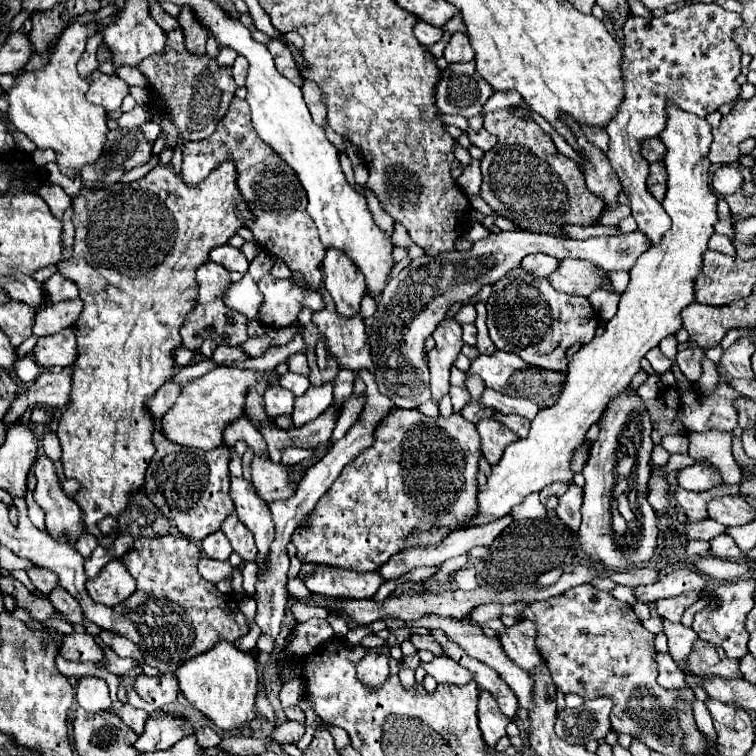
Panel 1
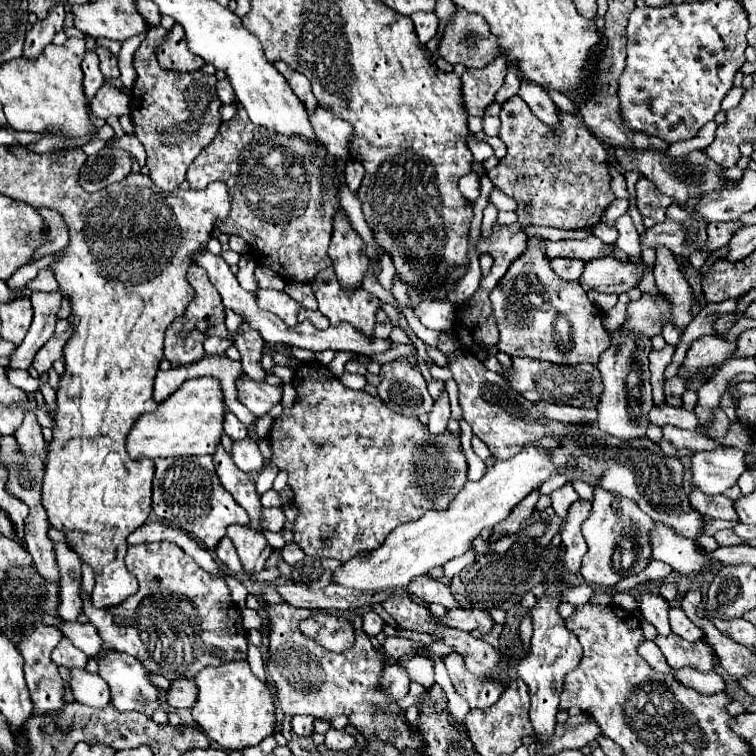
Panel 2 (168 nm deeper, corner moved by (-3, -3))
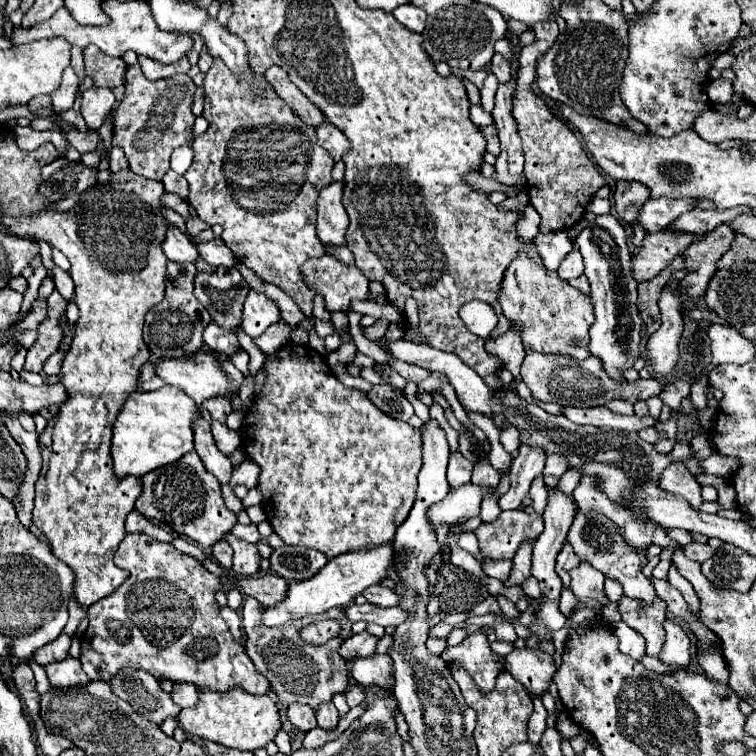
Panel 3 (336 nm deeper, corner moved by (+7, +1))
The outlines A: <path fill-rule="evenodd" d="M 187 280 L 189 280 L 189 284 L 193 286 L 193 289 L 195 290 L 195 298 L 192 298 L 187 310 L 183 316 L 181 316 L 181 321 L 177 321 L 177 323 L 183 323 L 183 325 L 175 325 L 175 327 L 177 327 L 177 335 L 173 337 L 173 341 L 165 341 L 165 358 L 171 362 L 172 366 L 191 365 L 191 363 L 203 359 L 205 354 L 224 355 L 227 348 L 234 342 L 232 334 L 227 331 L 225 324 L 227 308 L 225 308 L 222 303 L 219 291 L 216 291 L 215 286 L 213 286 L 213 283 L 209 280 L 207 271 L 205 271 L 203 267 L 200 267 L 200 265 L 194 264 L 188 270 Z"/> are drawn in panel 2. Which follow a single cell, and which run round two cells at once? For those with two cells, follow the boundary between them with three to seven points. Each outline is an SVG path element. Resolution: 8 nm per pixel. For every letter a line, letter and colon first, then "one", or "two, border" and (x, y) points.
A: two, border (232, 342), (218, 335), (211, 335), (203, 342), (205, 353)

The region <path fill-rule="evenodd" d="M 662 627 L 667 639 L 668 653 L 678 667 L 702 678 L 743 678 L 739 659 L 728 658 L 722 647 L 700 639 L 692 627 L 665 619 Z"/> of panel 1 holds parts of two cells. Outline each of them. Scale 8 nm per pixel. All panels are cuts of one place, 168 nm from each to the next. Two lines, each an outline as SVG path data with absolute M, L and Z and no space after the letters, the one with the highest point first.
M663 619L663 634L667 639L668 653L678 667L684 668L692 644L699 638L694 629L681 623L674 623Z
M696 638L695 644L692 644L692 651L688 654L684 670L702 678L743 678L739 659L728 658L722 647L713 646L700 638Z

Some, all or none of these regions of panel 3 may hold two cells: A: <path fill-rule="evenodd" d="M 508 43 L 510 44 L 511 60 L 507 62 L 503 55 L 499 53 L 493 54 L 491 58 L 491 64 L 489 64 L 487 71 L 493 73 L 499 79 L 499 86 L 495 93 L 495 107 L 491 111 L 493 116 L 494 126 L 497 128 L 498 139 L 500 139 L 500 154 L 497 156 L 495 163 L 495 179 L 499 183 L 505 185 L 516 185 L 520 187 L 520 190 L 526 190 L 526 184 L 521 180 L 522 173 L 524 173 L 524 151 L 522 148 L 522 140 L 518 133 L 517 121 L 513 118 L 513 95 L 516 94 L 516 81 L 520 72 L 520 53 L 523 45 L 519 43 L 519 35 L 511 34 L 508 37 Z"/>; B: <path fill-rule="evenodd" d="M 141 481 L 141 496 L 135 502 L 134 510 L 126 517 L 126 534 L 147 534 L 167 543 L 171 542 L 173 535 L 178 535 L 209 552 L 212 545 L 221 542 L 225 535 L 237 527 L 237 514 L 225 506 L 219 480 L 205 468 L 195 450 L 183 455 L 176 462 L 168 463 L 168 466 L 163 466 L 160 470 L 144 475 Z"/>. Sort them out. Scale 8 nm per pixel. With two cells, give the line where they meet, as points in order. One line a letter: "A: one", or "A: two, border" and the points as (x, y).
A: two, border (510, 62), (509, 78), (500, 84)
B: two, border (134, 510), (136, 509), (146, 518), (166, 527), (173, 534)

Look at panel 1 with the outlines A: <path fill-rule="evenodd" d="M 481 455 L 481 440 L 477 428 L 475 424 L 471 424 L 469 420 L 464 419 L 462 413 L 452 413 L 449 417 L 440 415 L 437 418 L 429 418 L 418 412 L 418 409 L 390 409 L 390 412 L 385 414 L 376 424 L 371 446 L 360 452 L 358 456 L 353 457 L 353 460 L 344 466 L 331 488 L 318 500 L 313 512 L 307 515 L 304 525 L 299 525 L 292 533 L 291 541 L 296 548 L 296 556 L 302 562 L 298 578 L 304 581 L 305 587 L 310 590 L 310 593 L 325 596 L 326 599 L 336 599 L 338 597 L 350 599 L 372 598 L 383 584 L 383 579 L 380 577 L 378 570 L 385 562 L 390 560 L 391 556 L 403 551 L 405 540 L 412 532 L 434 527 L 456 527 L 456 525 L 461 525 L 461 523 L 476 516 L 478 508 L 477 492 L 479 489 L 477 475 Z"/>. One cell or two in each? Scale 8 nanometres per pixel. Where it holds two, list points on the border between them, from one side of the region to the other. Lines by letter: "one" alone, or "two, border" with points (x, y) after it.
A: two, border (302, 563), (308, 561), (325, 563), (346, 569), (355, 569), (357, 571), (377, 571)

